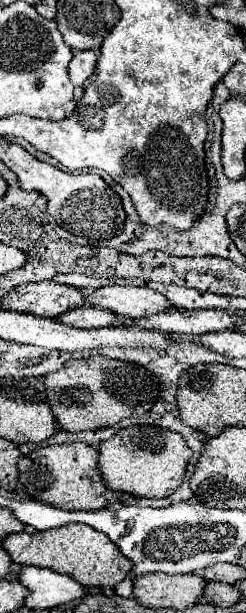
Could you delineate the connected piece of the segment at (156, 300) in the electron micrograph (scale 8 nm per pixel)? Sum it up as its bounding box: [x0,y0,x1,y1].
[87,287,173,319]

